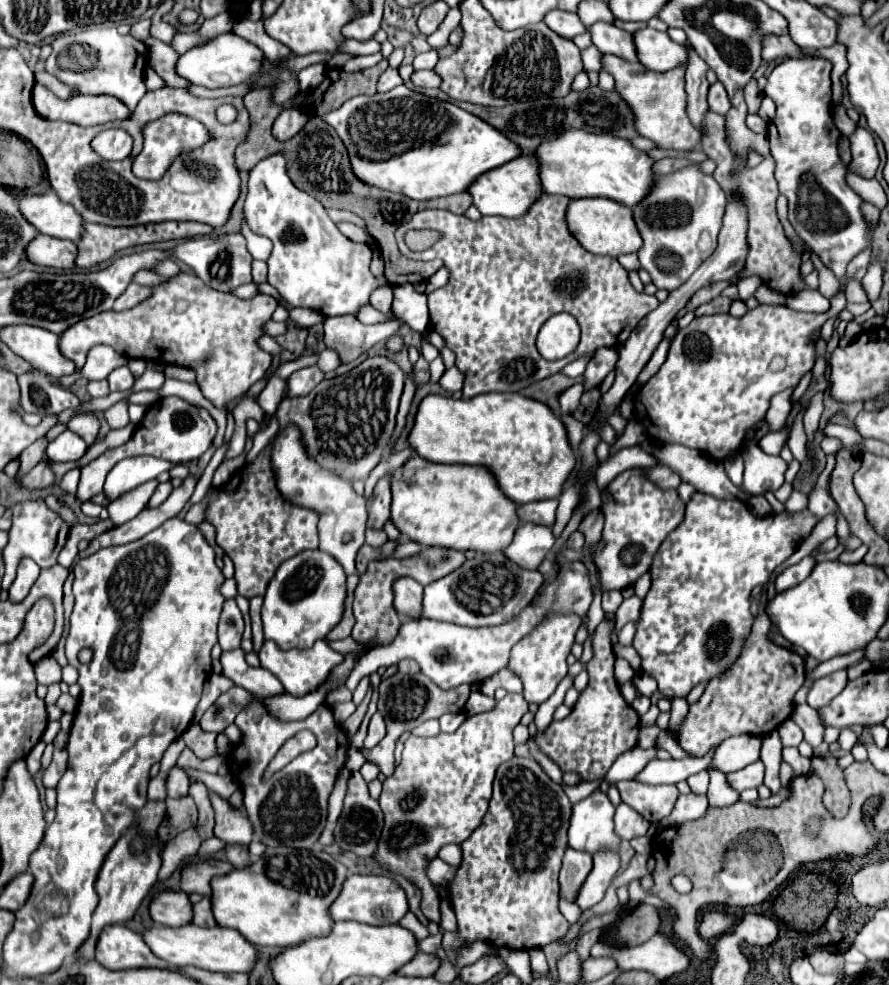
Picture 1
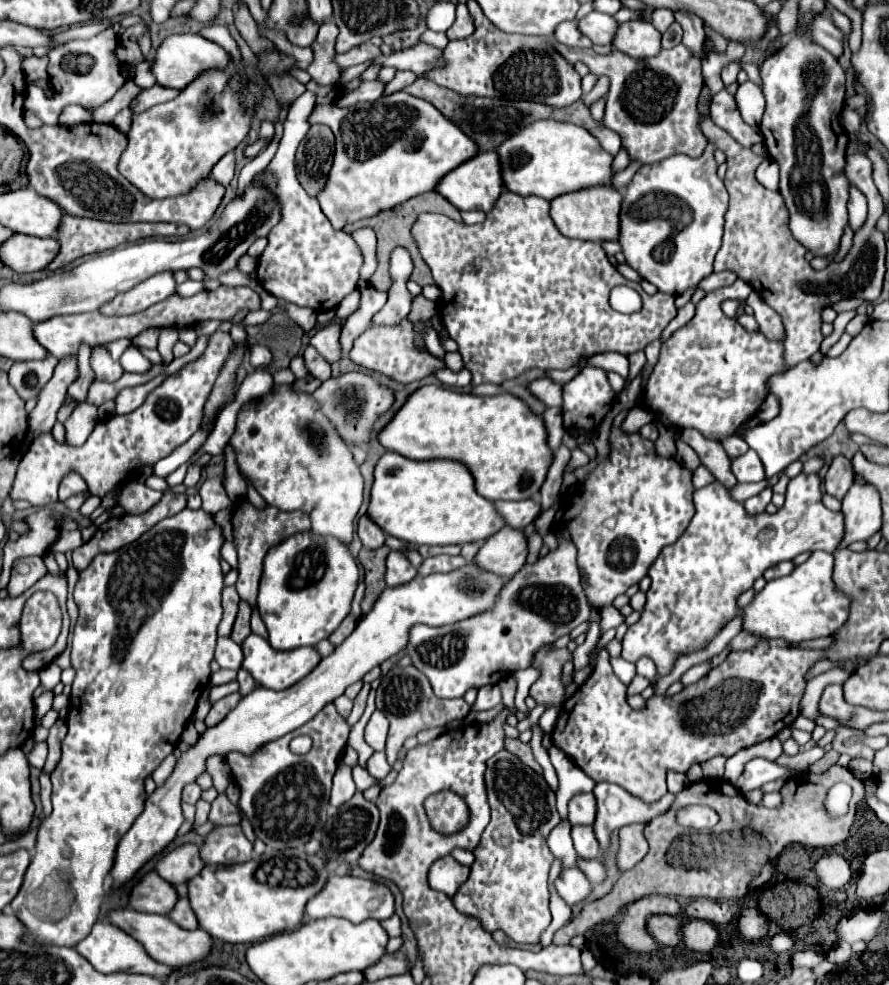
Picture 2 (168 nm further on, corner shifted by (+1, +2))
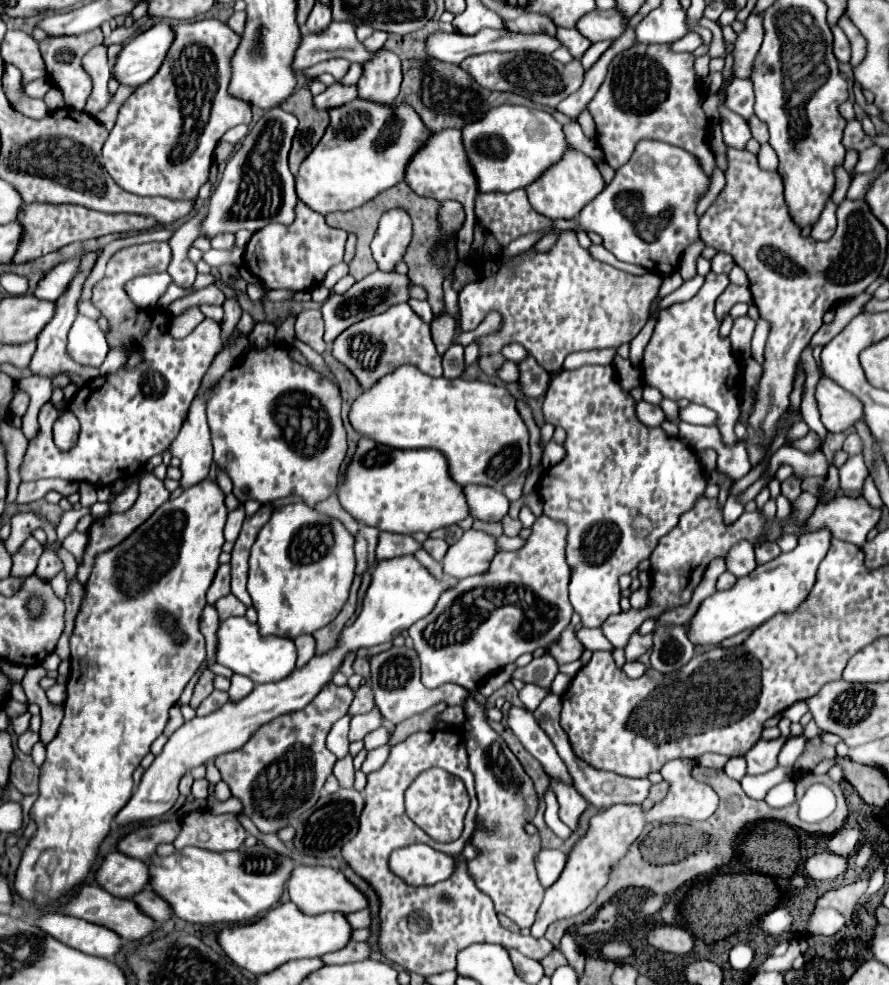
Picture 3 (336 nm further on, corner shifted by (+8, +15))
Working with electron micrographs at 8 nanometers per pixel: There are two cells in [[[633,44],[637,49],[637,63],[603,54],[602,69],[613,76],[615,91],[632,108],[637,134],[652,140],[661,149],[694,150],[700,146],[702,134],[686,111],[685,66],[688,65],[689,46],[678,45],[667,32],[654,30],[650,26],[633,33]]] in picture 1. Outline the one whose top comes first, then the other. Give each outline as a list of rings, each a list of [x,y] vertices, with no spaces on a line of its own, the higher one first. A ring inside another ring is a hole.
[[[646,26],[633,33],[633,44],[636,45],[638,62],[649,70],[665,72],[688,65],[689,46],[678,45],[667,32]]]
[[[603,54],[602,69],[613,76],[615,91],[632,108],[637,134],[665,150],[686,152],[700,146],[702,134],[688,118],[686,111],[685,66],[658,72],[647,69],[638,61],[631,63],[616,55]]]

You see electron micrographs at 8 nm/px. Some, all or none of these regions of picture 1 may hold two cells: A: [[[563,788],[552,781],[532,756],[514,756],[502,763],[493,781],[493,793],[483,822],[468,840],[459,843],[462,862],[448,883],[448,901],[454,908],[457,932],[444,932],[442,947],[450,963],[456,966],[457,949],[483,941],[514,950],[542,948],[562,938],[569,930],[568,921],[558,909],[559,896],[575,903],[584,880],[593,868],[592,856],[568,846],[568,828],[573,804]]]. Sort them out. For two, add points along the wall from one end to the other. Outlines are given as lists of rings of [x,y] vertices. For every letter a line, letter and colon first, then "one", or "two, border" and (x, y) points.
A: two, border (568, 846), (563, 854), (558, 871), (559, 895)

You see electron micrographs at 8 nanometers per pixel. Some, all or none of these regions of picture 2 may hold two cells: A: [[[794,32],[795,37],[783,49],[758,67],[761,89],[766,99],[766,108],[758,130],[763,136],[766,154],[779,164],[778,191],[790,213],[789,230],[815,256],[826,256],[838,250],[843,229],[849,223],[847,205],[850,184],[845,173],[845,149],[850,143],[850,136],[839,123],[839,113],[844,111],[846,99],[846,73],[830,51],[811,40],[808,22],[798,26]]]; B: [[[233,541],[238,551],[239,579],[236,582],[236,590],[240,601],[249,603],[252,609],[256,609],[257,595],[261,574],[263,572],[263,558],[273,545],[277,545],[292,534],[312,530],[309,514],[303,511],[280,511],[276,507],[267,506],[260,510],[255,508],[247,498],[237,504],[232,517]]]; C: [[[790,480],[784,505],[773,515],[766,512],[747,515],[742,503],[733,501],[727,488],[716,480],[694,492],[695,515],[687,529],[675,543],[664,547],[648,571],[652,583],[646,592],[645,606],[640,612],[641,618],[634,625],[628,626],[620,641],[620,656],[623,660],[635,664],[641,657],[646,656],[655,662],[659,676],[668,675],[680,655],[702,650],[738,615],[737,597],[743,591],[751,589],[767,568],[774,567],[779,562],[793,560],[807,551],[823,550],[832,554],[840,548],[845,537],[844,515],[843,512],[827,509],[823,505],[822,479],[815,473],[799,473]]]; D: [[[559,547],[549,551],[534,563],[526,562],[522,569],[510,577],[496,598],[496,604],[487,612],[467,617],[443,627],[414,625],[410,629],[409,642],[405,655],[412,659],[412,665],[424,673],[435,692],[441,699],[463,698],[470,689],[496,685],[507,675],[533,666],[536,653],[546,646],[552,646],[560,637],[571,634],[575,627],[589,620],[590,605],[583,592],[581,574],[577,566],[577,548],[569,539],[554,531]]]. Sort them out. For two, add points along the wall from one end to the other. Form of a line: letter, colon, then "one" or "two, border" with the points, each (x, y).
A: one
B: one
C: one
D: one

